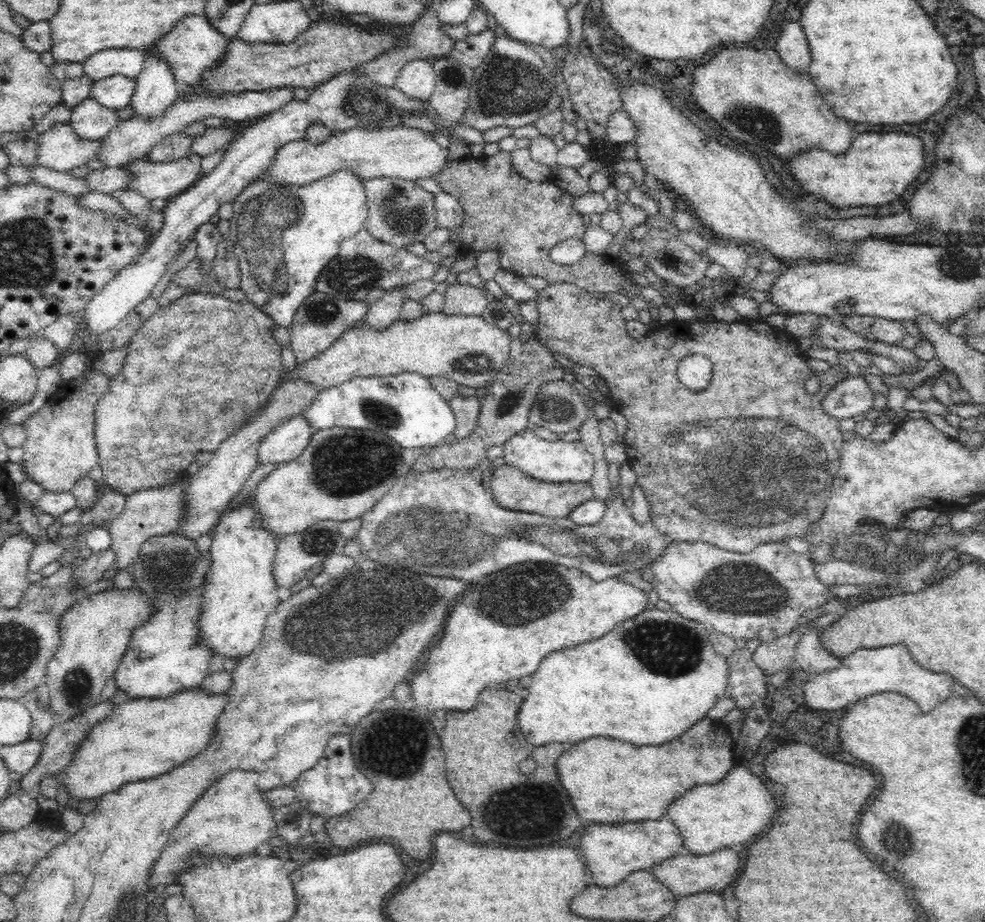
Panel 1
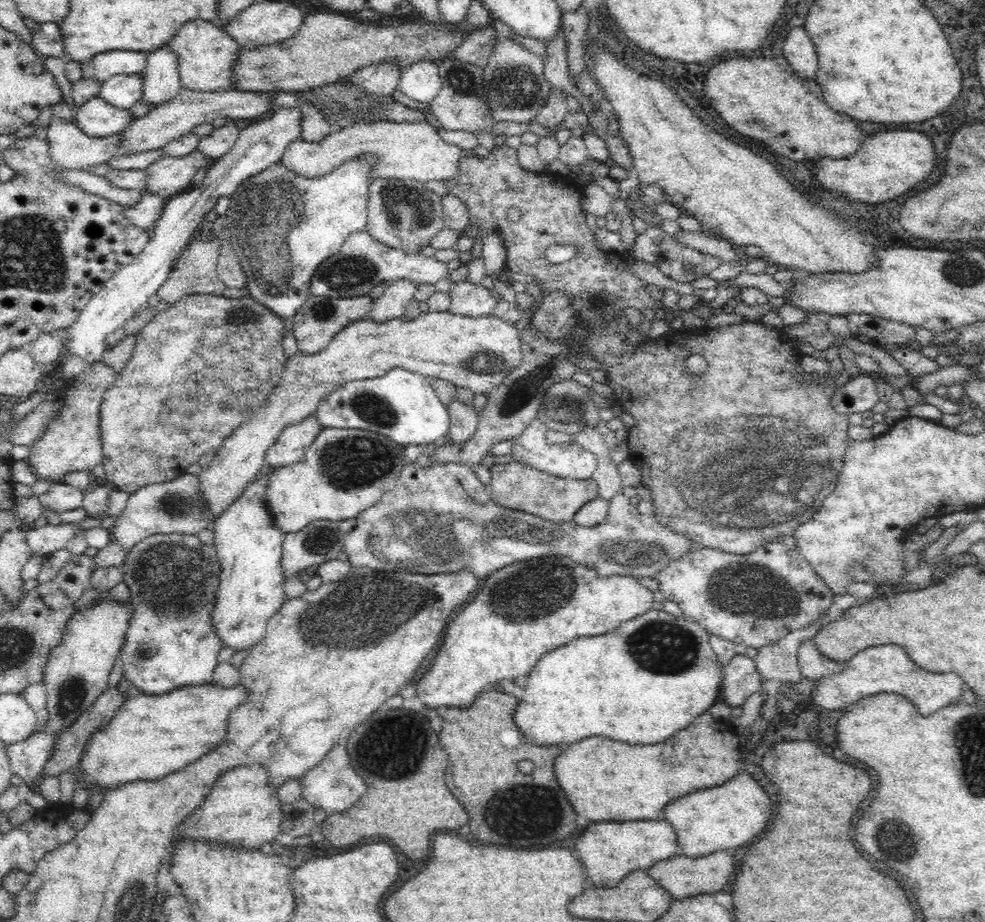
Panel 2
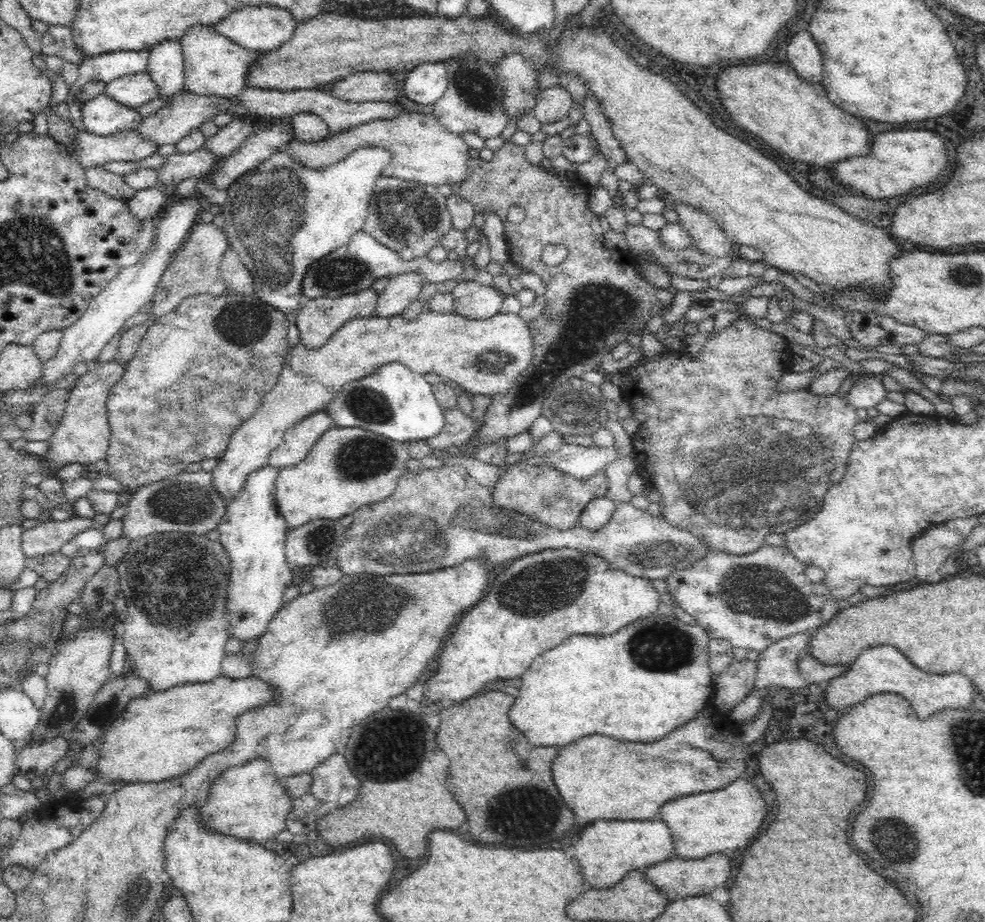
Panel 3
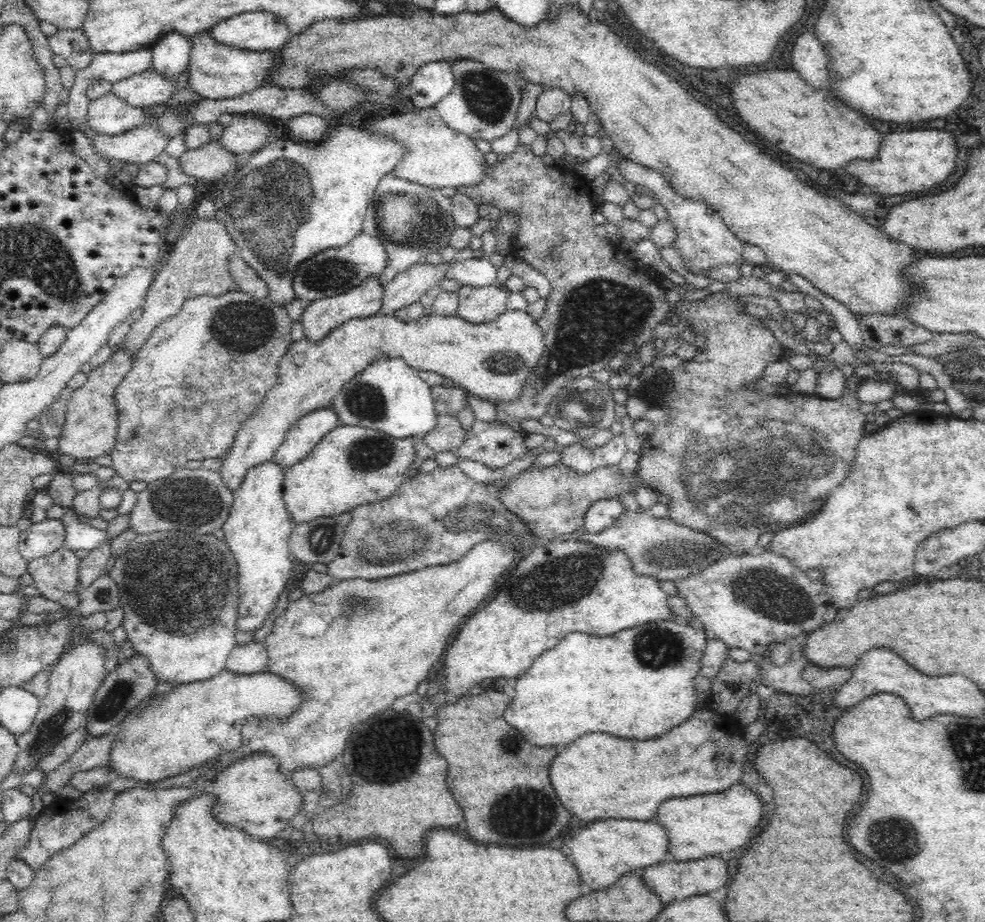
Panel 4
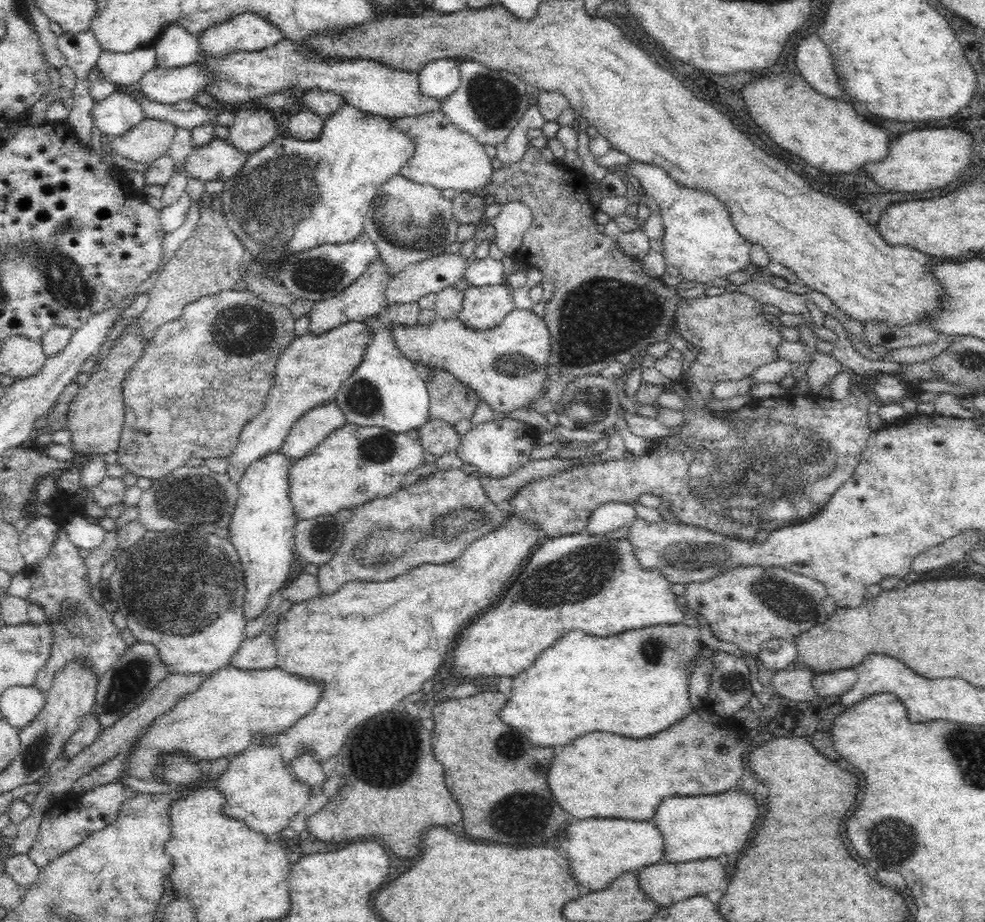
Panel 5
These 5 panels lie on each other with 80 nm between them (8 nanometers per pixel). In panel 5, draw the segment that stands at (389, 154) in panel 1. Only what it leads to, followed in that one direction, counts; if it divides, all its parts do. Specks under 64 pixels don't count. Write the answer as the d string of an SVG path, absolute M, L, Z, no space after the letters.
M442 112L426 116L408 116L393 120L394 127L414 139L416 150L401 176L418 184L431 184L441 191L451 188L456 192L478 192L489 186L494 169L485 146L459 130Z

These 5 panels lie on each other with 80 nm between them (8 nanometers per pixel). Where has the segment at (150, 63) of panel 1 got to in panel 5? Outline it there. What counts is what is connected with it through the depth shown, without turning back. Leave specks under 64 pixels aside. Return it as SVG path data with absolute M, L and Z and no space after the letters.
M175 22L160 32L152 46L156 49L160 68L180 68L199 59L197 37Z

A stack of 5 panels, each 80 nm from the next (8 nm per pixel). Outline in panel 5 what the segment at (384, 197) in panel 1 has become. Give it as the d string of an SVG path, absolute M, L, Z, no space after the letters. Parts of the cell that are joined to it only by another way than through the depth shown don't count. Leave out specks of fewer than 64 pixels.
M401 175L380 186L364 219L364 234L374 242L379 258L394 275L409 264L445 252L457 241L458 228L460 222L455 219L452 201L442 197L439 188L414 183Z

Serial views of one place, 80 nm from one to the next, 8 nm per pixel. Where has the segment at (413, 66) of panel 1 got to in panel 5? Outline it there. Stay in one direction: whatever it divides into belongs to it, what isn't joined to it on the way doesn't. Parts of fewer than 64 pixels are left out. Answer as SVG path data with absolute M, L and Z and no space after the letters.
M440 58L419 69L419 87L422 95L446 99L460 86L460 59Z

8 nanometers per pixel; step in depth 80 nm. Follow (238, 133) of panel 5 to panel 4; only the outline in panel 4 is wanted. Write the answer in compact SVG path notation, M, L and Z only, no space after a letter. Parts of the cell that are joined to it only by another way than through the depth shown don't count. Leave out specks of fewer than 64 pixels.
M237 113L233 115L233 120L230 126L226 127L222 138L219 142L224 149L230 151L236 156L240 156L243 153L250 154L256 152L258 149L262 149L267 143L273 140L271 130L268 122L260 116L254 114L242 114Z

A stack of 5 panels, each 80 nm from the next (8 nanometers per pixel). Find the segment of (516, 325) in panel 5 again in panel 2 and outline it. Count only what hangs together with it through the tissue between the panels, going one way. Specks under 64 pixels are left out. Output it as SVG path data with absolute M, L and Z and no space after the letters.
M425 308L425 311L414 320L402 317L392 318L386 322L376 322L368 317L354 320L346 324L320 352L306 354L301 350L296 351L294 355L288 356L280 383L273 388L266 402L258 407L250 420L241 424L224 439L210 466L199 474L200 490L209 504L209 512L217 519L242 494L246 484L252 482L266 465L266 451L276 442L280 433L287 426L298 424L315 413L320 401L335 388L354 380L385 376L386 370L399 366L432 380L441 379L456 387L468 388L473 393L488 394L492 389L504 384L504 380L512 374L512 369L522 362L521 334L522 331L516 328L515 322L508 322L492 315L469 317L454 314L449 310L430 311Z

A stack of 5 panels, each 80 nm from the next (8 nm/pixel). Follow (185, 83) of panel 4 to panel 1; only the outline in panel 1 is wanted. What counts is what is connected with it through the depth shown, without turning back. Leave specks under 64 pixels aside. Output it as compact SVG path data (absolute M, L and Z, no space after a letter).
M114 75L97 80L92 85L92 98L102 107L120 111L132 104L136 81L124 75Z

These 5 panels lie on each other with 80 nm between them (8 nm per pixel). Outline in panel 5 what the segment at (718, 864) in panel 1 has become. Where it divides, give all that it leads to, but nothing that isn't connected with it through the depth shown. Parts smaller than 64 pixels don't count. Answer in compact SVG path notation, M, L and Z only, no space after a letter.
M694 860L694 862L684 862L684 864L652 864L638 874L638 884L640 888L660 906L670 906L672 902L678 902L691 896L702 896L710 890L718 890L720 882L724 880L724 866L714 860Z

